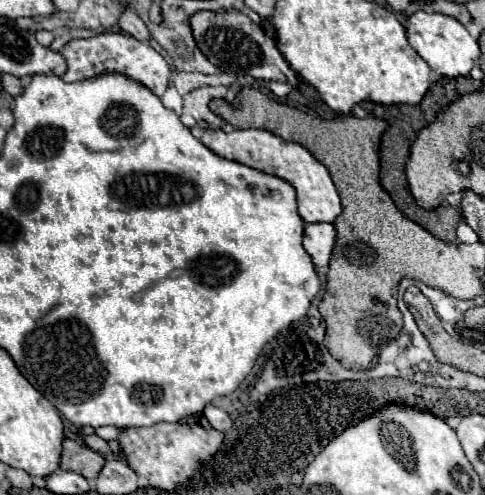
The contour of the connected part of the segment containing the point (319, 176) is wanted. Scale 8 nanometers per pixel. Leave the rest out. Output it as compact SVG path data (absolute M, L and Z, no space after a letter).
M204 129L200 141L216 155L288 181L298 193L298 213L306 223L334 223L334 219L342 213L340 197L328 175L328 169L300 143L284 141L266 129L242 129L230 135L220 129Z

